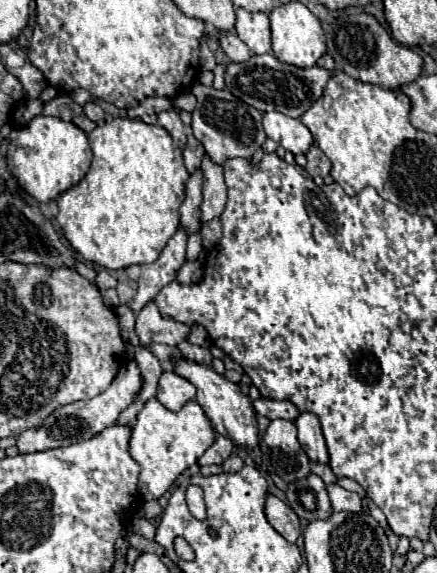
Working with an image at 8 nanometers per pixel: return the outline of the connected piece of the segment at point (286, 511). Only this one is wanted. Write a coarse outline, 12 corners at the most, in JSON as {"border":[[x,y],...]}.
{"border":[[267,495],[265,517],[289,543],[299,517],[279,497]]}

